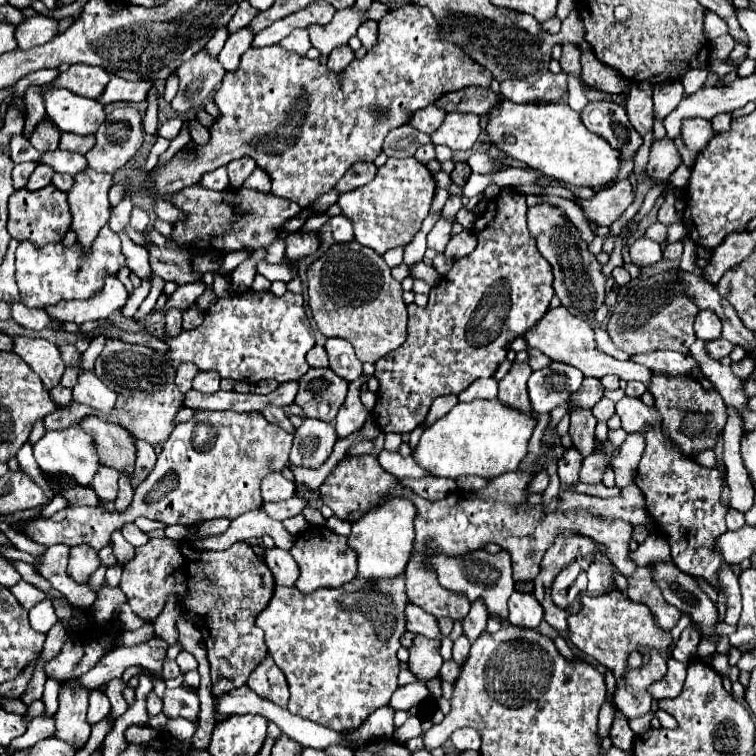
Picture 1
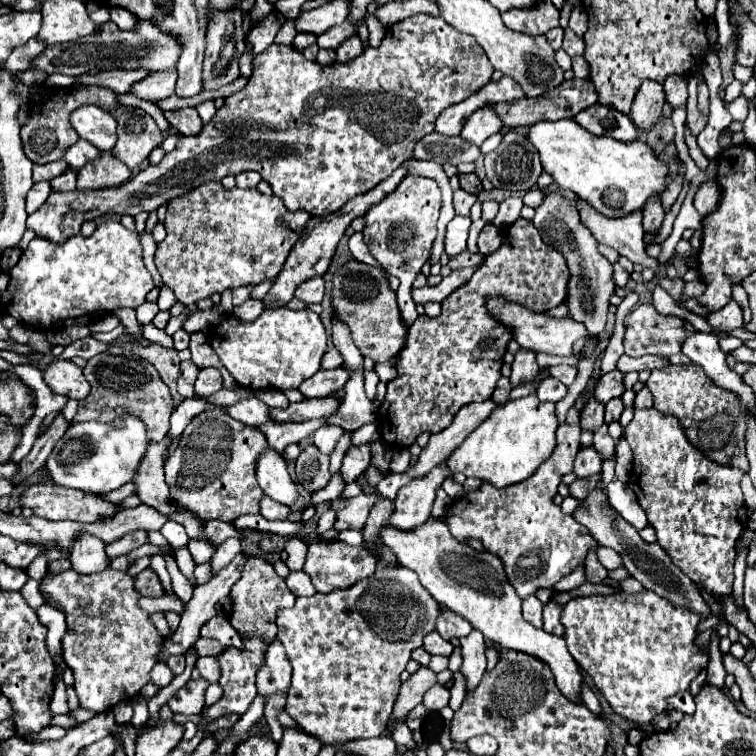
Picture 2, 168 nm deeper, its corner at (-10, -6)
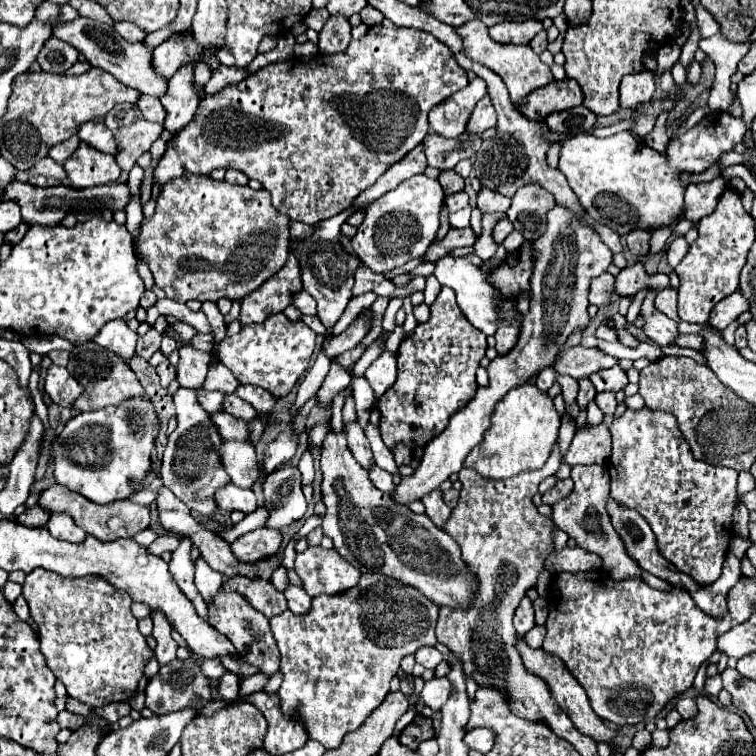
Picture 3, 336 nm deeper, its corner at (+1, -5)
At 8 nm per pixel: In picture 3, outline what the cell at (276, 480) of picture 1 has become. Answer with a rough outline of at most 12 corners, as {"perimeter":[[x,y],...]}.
{"perimeter":[[223,441],[221,463],[231,483],[251,489],[261,479],[255,447]]}

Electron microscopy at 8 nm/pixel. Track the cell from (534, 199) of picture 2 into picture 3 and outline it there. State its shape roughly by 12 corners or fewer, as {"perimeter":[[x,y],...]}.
{"perimeter":[[485,187],[477,193],[481,213],[507,211],[509,199]]}

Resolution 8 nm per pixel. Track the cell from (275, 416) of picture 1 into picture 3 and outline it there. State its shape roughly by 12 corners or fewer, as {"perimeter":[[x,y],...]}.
{"perimeter":[[197,389],[197,401],[207,413],[219,413],[223,393]]}

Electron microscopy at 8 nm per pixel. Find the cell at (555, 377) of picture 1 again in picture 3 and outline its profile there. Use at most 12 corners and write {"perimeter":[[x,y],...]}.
{"perimeter":[[551,367],[543,369],[535,385],[547,391],[555,383],[555,371]]}

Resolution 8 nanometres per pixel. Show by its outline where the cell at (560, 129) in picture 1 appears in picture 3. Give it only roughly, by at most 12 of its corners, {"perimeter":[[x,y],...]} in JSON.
{"perimeter":[[709,113],[663,153],[621,131],[563,141],[559,171],[619,235],[679,221],[683,173],[743,143]]}

